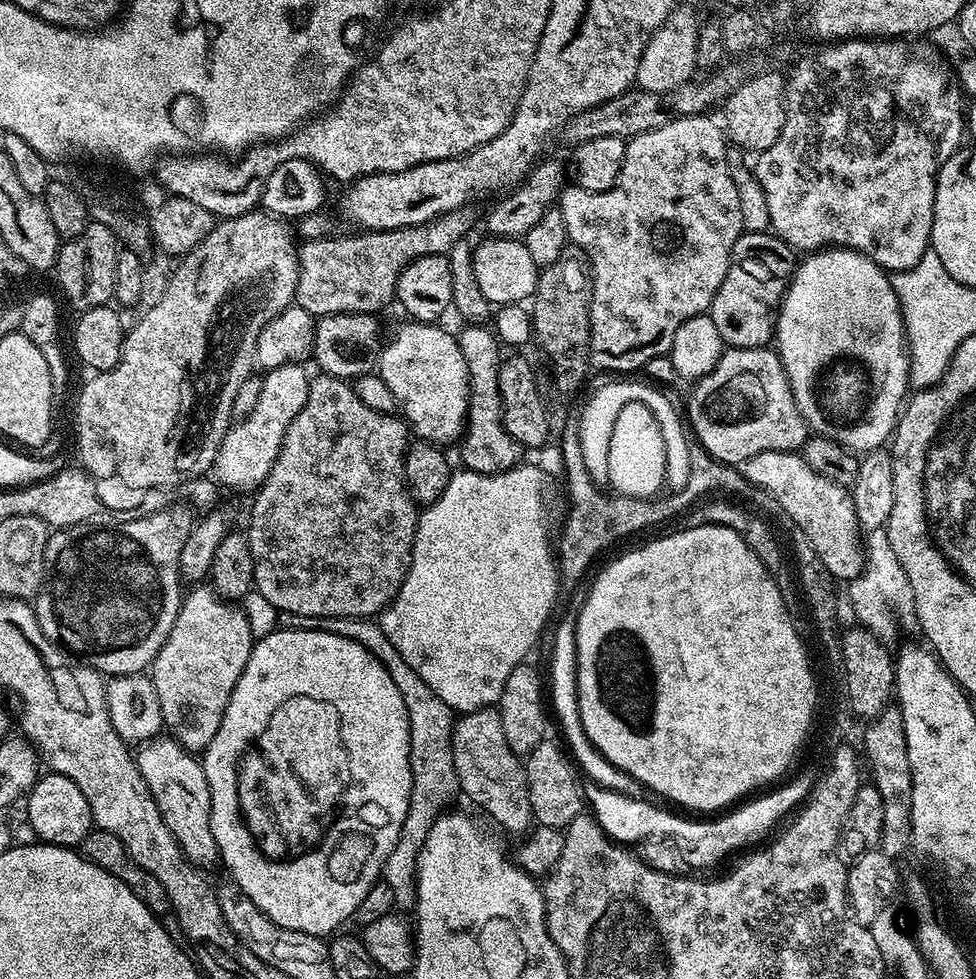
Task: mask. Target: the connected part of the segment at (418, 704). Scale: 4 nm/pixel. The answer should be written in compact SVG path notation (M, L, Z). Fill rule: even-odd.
M289 611L277 612L275 618L275 625L279 628L318 629L323 632L338 634L340 637L348 637L352 641L358 642L382 662L383 668L393 679L394 686L402 694L403 702L406 705L407 718L410 722L412 788L406 818L403 819L398 842L395 843L391 854L387 856L382 878L393 888L397 903L411 909L416 901L417 866L426 838L429 837L434 822L443 813L443 810L447 809L450 806L448 804L461 793L460 780L454 770L451 743L454 713L434 694L430 686L426 685L426 682L423 682L422 678L410 669L398 650L394 649L394 644L386 638L385 632L382 631L377 621L370 618L294 615Z

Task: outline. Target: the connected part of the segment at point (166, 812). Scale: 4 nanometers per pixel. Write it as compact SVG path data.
M171 738L147 741L140 750L134 756L136 765L166 826L172 831L172 837L197 869L204 870L207 864L215 865L218 853L210 830L210 786L206 782L203 763Z

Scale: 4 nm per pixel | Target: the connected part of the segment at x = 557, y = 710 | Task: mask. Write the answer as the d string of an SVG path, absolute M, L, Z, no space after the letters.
M562 612L559 615L559 622L554 634L554 644L552 646L552 654L550 656L550 678L548 677L548 698L552 709L555 721L556 718L562 728L564 738L566 740L565 745L570 751L571 757L575 760L575 763L579 766L579 769L584 773L587 773L587 777L595 782L600 776L600 770L606 772L604 776L608 776L608 782L614 780L614 774L610 770L609 761L605 759L596 747L589 740L589 736L585 732L585 728L582 726L581 712L580 712L580 699L579 692L577 690L577 642L576 642L576 630L577 630L577 618L580 614L572 614L572 612Z

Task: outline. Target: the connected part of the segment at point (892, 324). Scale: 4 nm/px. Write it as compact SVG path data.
M828 246L823 250L813 251L811 254L805 255L803 257L804 261L797 263L795 265L792 279L789 280L787 289L784 293L784 299L780 301L780 311L776 317L776 335L774 337L774 348L780 357L780 361L782 362L782 366L784 367L784 373L786 374L786 378L790 382L790 390L794 394L794 400L796 405L798 406L798 410L802 414L802 418L806 421L809 426L809 429L815 435L825 436L826 438L830 438L843 445L844 448L847 448L849 452L853 454L863 454L866 452L873 452L876 448L885 447L889 443L890 437L896 427L896 421L902 411L902 405L905 403L906 395L904 396L904 391L909 391L910 385L908 383L908 349L906 347L906 337L904 334L904 319L902 318L902 314L900 313L900 303L898 302L898 298L894 294L894 290L892 289L892 282L889 276L889 273L885 271L885 269L881 268L880 265L875 264L873 260L869 256L863 256L861 252L857 252L850 248L841 248L839 246Z

